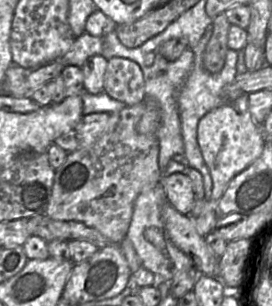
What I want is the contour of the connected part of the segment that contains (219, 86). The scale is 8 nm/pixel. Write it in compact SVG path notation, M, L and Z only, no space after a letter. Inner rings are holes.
M210 26L203 37L193 49L193 66L191 72L182 87L178 96L178 110L181 123L181 133L183 138L184 150L183 155L186 158L187 165L198 170L203 177L203 186L205 199L210 200L212 193L212 178L207 167L197 141L197 127L200 119L211 110L218 108L226 103L227 87L232 84L237 72L238 55L236 50L228 49L226 61L223 69L218 73L209 72L204 66L204 53L209 40L212 37L212 27Z

